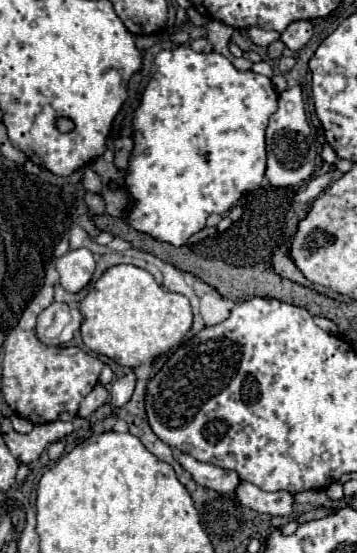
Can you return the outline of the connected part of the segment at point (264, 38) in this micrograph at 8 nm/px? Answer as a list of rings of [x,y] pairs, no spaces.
[[[257,26],[245,30],[245,34],[247,34],[257,46],[269,46],[271,42],[279,40],[279,34],[277,34],[277,32],[273,32],[273,30],[263,30],[263,28],[257,28]]]

